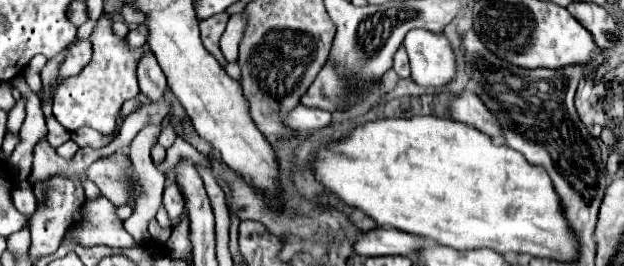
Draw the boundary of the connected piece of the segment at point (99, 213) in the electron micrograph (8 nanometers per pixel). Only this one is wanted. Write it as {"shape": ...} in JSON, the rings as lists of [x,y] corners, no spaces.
{"shape":[[[99,197],[95,201],[85,201],[85,221],[79,225],[75,223],[71,233],[75,241],[83,245],[113,245],[113,247],[133,247],[137,245],[135,239],[123,229],[121,221],[115,215],[115,205]]]}

